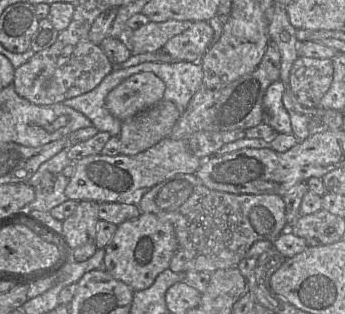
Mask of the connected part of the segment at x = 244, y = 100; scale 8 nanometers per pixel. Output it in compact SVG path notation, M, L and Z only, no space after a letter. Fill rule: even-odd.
M269 42L260 64L251 73L222 88L209 89L202 85L182 112L170 133L170 138L181 140L199 131L243 130L263 123L264 96L267 88L280 79L280 65L280 51L274 42Z

